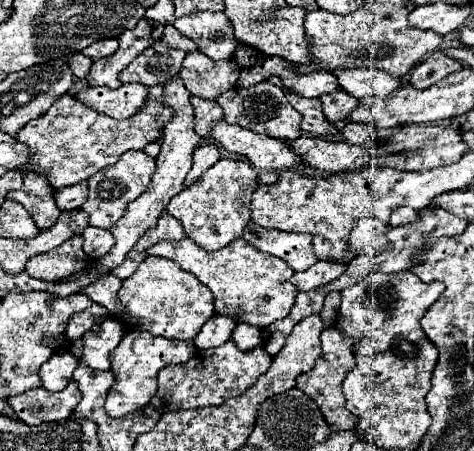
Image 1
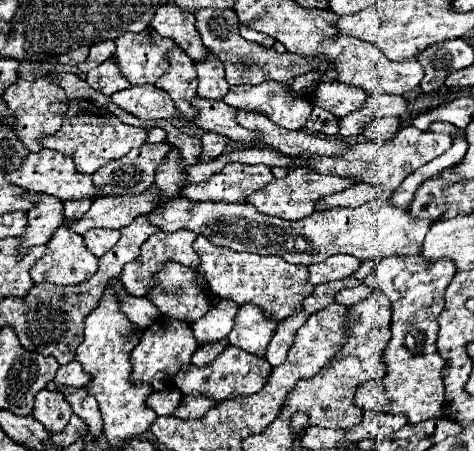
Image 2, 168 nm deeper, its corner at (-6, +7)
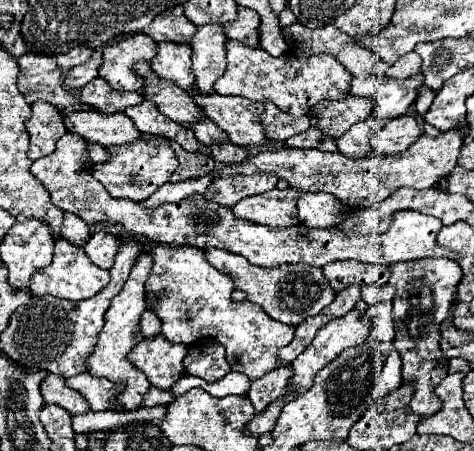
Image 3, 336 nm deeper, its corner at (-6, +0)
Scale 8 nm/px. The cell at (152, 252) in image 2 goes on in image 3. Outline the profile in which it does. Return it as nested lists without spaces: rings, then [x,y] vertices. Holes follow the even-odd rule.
[[[155,245],[149,251],[153,259],[151,275],[145,283],[147,299],[161,319],[161,333],[173,343],[191,345],[199,337],[215,337],[227,349],[227,361],[233,371],[245,373],[251,381],[279,367],[277,349],[291,343],[295,327],[271,319],[251,301],[231,303],[231,277],[217,271],[203,259],[203,251],[191,245]]]

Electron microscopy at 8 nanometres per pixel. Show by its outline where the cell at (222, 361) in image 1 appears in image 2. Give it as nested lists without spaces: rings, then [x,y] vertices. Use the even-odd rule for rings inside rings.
[[[229,346],[225,352],[221,352],[213,364],[209,364],[207,368],[197,368],[193,364],[187,364],[183,366],[177,376],[173,378],[175,386],[181,390],[183,396],[197,396],[197,394],[203,394],[207,398],[213,398],[213,400],[225,400],[225,398],[235,398],[235,396],[249,396],[249,394],[255,394],[263,388],[263,382],[267,380],[271,372],[271,364],[267,364],[265,358],[257,358],[257,356],[251,356],[247,352],[243,352],[241,348],[235,348],[235,346]]]

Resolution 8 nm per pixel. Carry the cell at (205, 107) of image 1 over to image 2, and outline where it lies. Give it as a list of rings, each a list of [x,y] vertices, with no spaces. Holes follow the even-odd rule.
[[[207,52],[207,56],[195,64],[197,70],[197,96],[201,98],[213,98],[219,100],[225,96],[225,92],[229,90],[229,84],[223,76],[223,62],[219,62],[219,58],[211,52]]]

